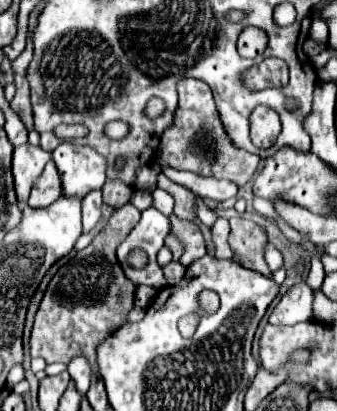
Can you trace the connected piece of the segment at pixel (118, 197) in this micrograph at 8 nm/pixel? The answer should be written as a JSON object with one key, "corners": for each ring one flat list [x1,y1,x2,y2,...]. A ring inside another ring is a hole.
{"corners":[[107,180,103,186,103,202,111,208,123,206,133,194,133,188,123,184,121,180]]}

